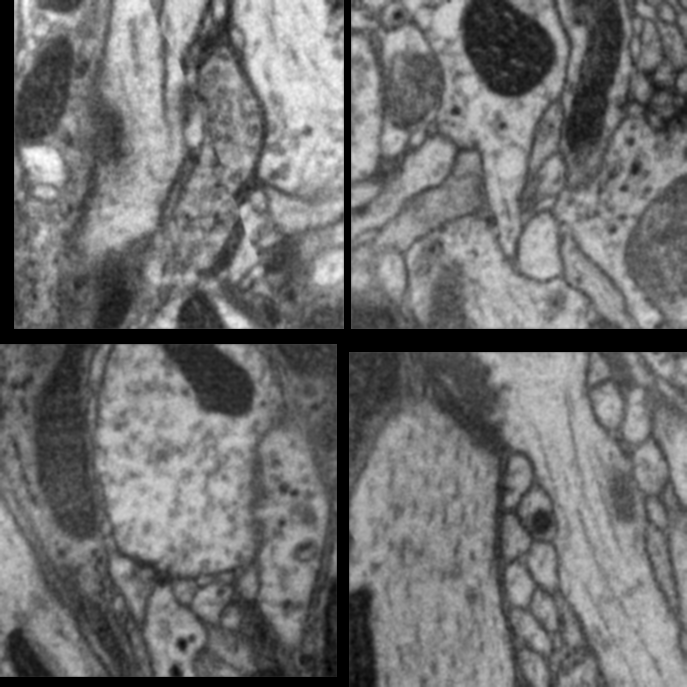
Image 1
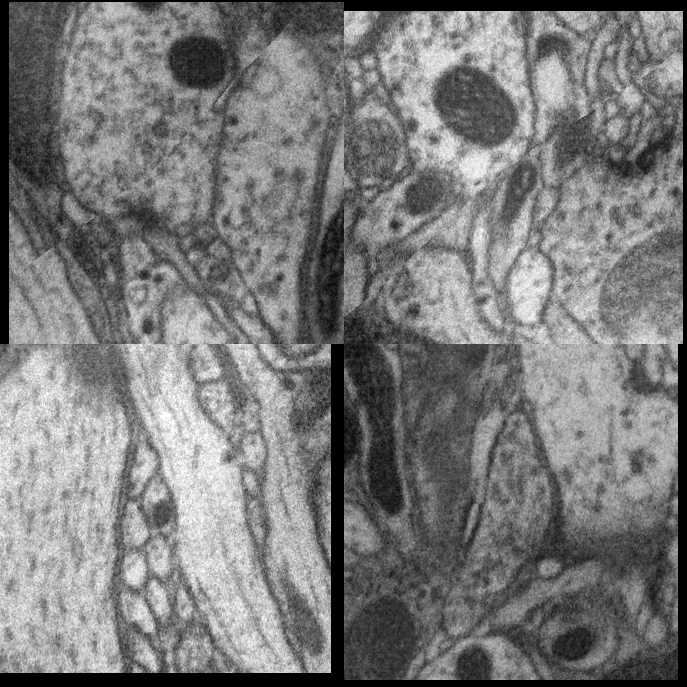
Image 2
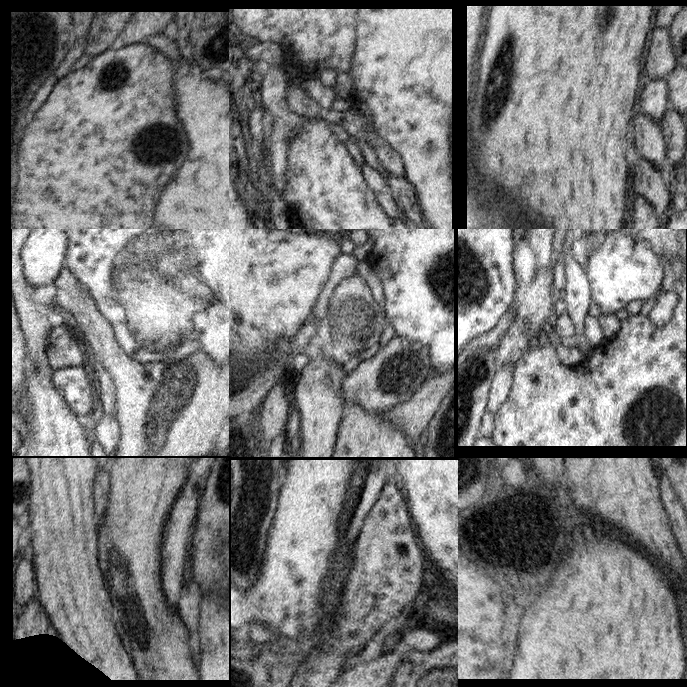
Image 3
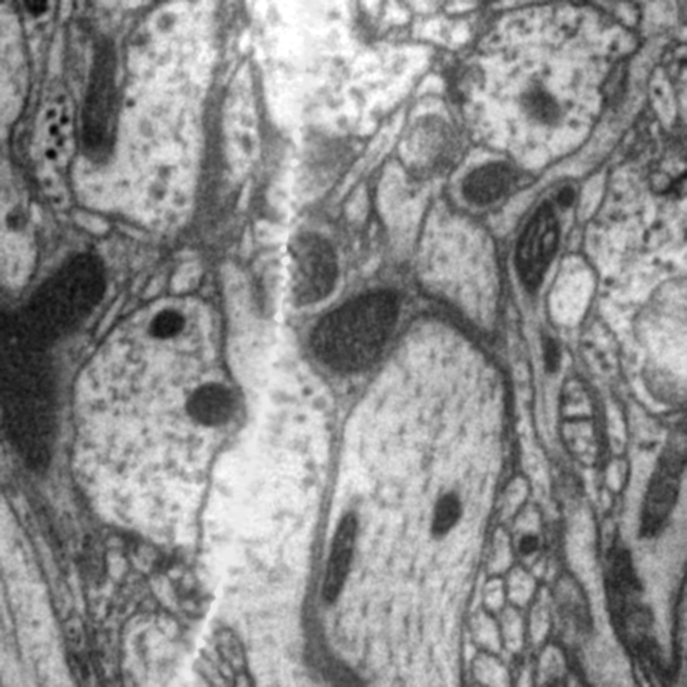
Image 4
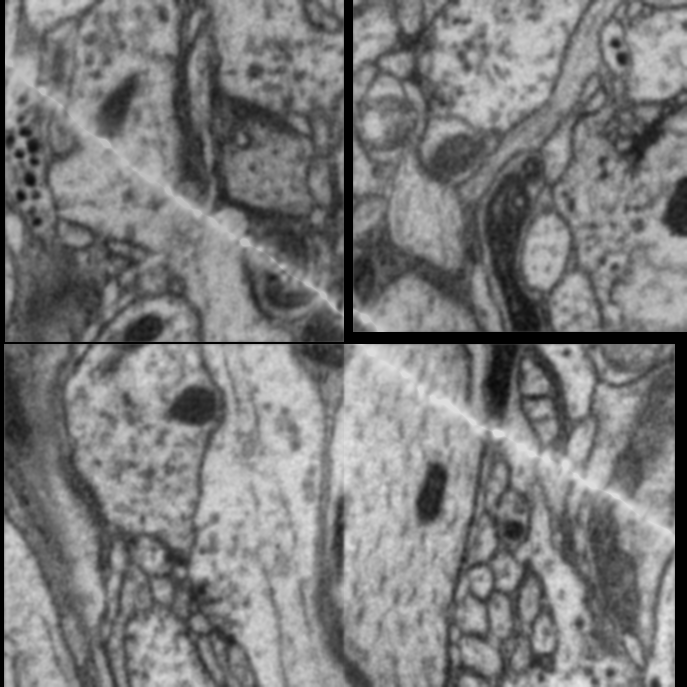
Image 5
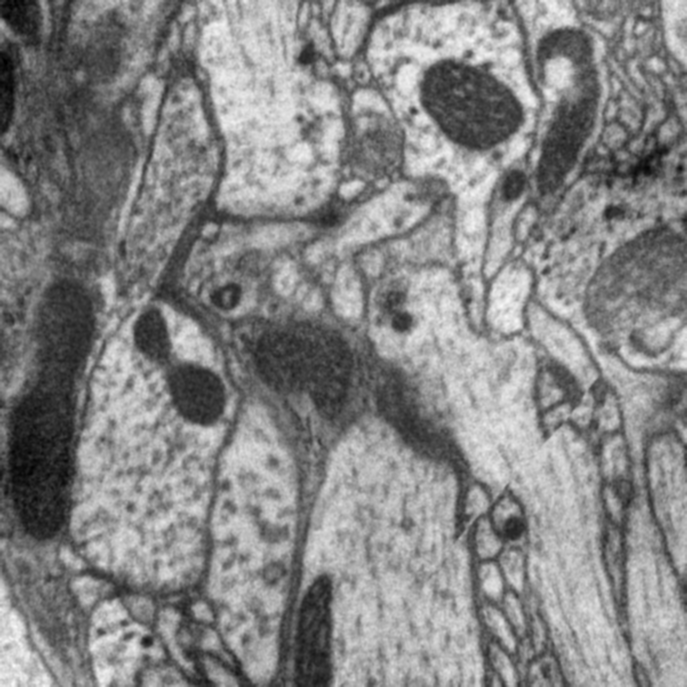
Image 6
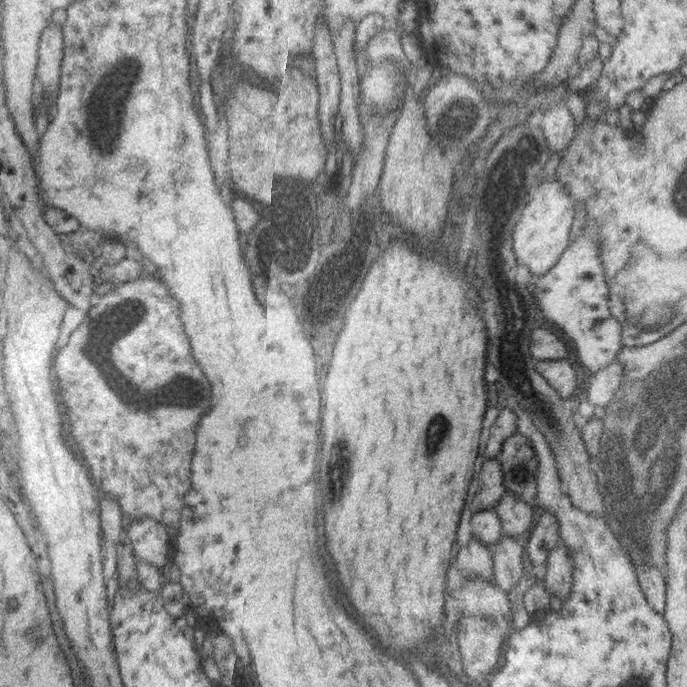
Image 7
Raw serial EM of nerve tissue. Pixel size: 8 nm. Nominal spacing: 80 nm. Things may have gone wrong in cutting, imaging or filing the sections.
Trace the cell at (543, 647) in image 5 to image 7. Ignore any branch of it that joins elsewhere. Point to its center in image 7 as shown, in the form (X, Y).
(559, 579)

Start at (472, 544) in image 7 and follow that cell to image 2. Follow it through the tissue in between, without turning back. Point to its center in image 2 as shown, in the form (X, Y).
(134, 608)

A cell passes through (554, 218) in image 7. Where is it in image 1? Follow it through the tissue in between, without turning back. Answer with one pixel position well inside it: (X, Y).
(539, 256)

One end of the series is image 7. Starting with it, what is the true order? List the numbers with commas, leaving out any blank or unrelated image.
7, 5, 4, 3, 2, 6, 1

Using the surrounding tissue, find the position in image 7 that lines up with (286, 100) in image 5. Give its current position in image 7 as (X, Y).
(296, 50)

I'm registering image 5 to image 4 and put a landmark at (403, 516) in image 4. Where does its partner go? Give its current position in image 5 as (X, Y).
(383, 514)

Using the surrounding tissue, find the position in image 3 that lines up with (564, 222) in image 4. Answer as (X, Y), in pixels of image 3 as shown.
(479, 401)

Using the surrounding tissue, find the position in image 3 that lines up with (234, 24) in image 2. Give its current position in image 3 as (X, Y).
(197, 106)

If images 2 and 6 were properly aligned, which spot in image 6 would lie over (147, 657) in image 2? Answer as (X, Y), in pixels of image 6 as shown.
(505, 662)

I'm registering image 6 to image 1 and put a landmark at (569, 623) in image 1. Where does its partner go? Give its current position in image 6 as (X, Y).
(535, 636)

